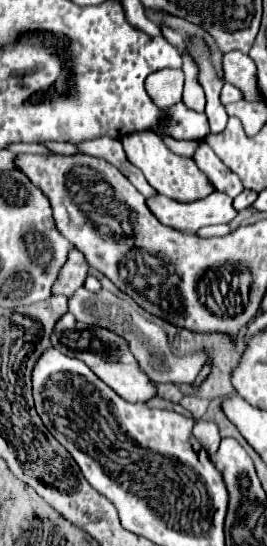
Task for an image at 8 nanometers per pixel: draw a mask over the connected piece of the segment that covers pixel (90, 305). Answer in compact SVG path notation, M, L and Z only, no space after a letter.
M83 286L69 298L69 312L79 320L79 322L85 322L85 324L91 324L91 326L99 326L99 328L107 328L115 334L119 334L131 354L135 356L139 368L149 376L149 380L159 386L159 384L191 384L195 380L195 376L199 374L201 366L207 362L207 348L201 348L197 352L191 352L191 354L185 354L185 356L175 356L171 352L171 346L169 346L169 340L167 340L167 334L161 326L149 322L147 318L143 318L127 300L121 300L117 298L115 294L111 294L109 290L101 288L99 292L89 292L85 290Z

